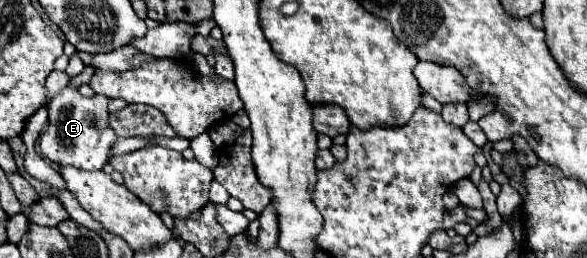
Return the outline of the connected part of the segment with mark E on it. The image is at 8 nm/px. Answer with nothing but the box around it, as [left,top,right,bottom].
[41,87,117,171]

